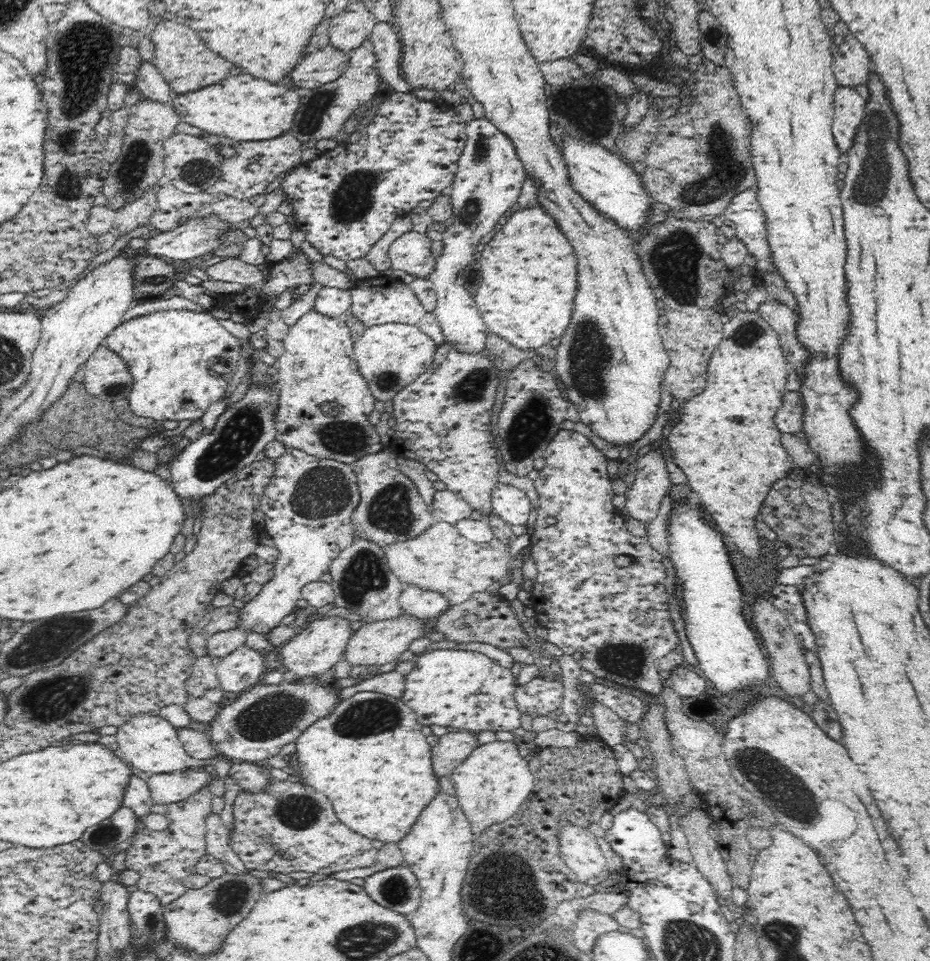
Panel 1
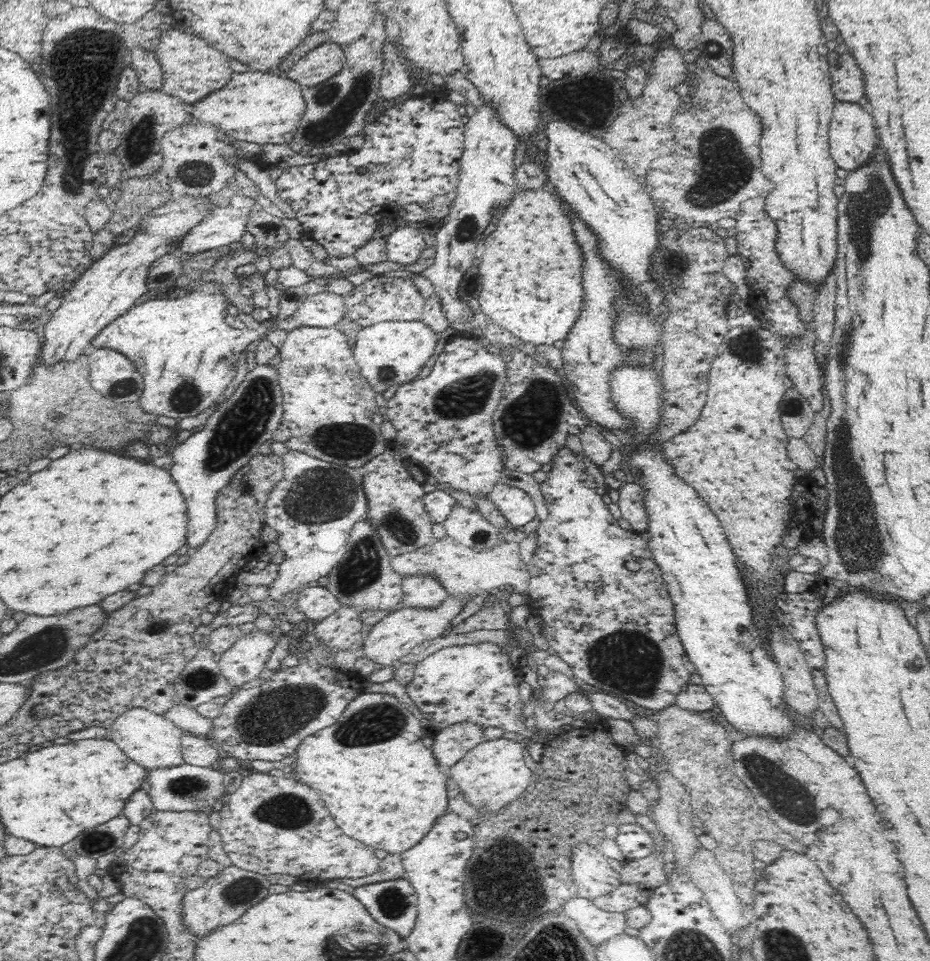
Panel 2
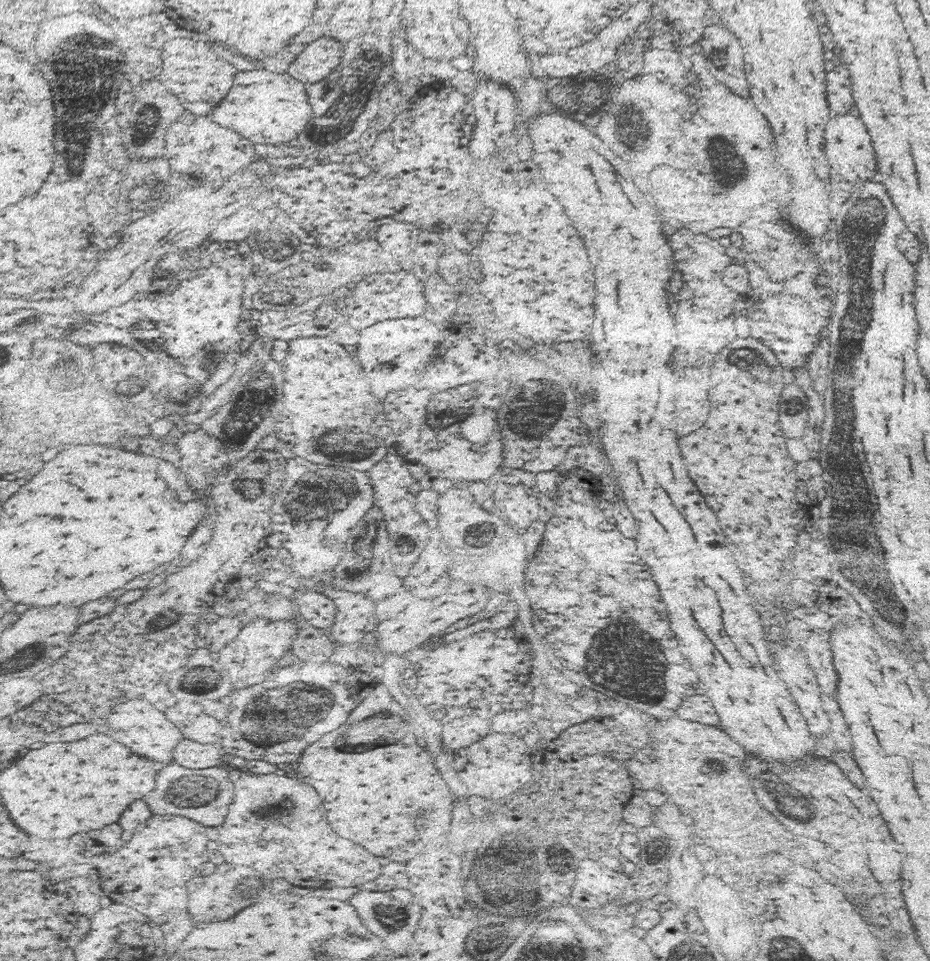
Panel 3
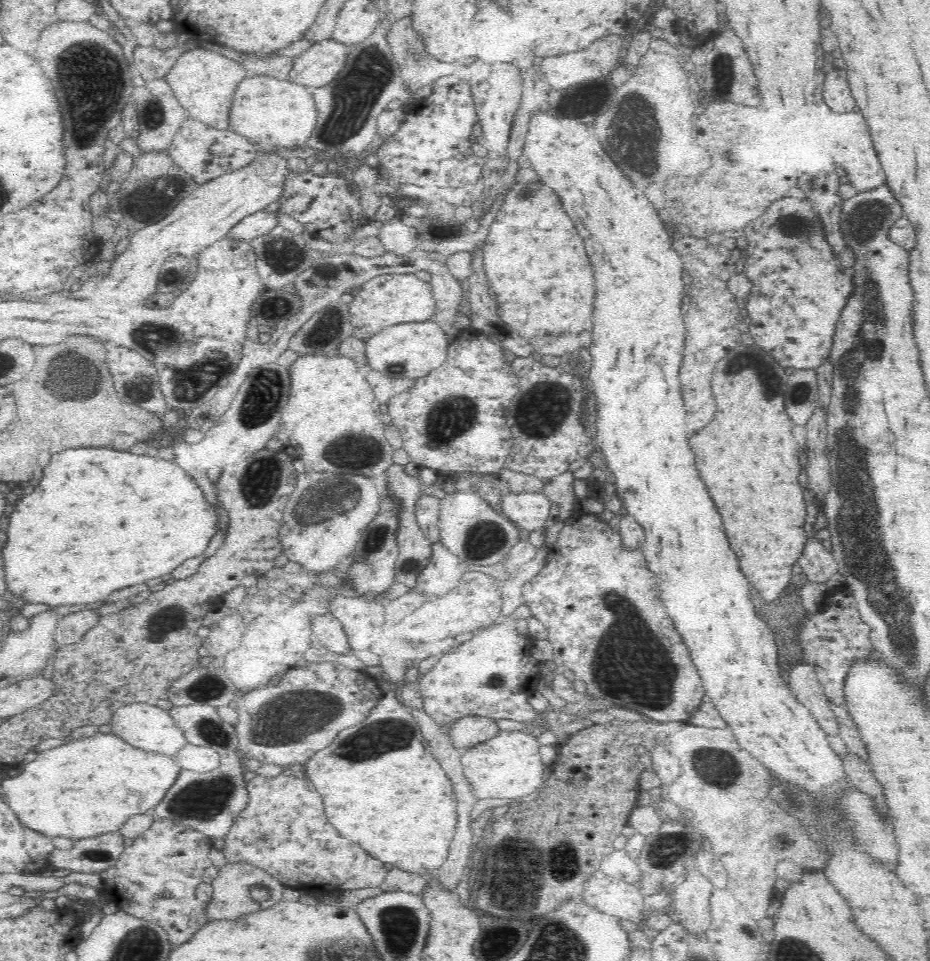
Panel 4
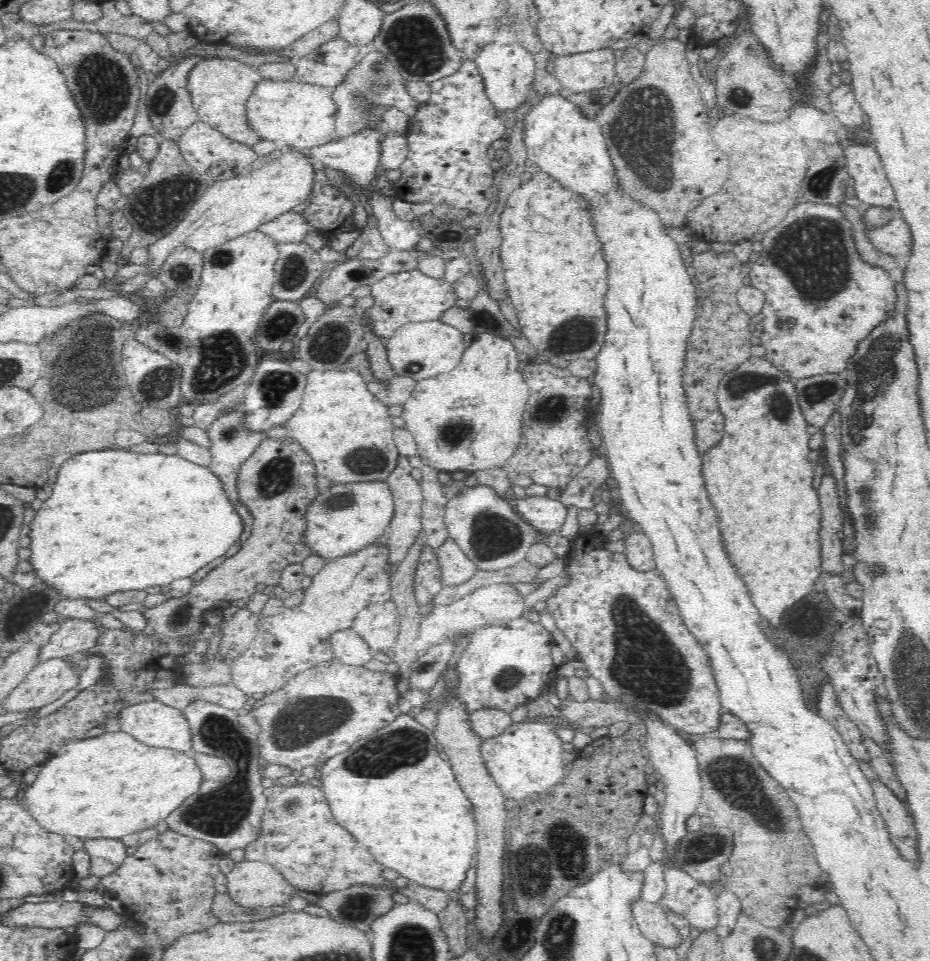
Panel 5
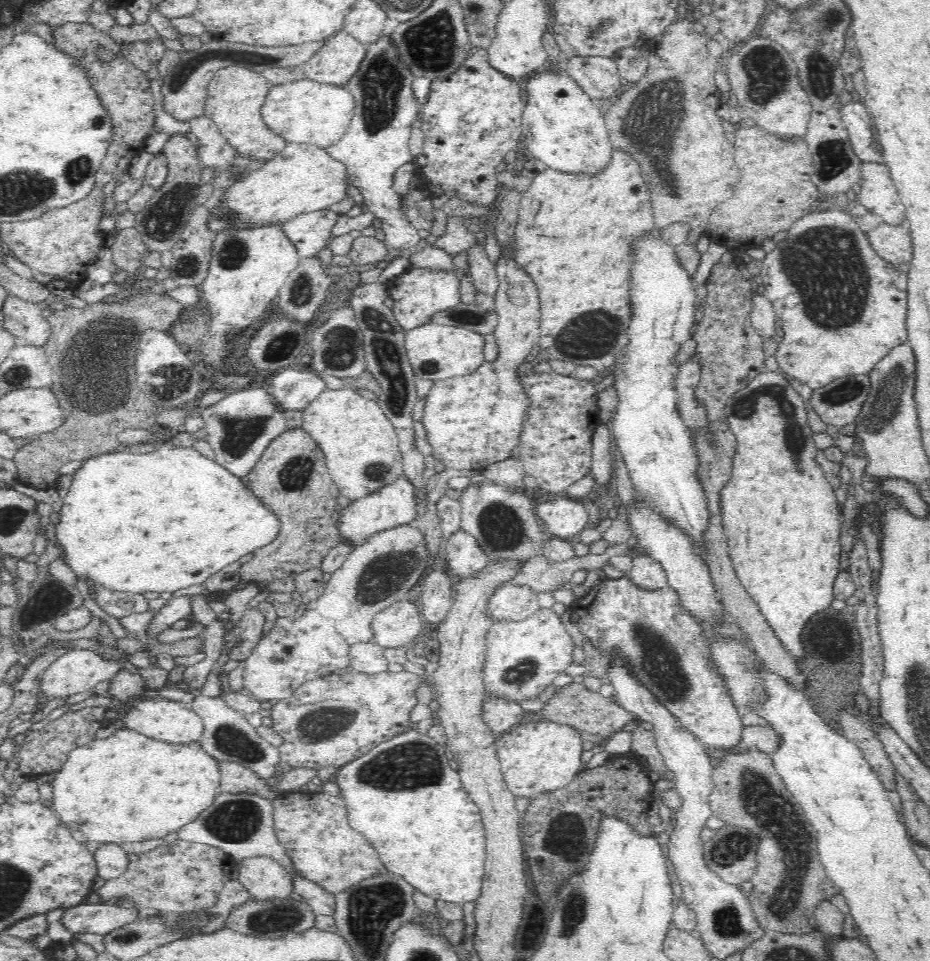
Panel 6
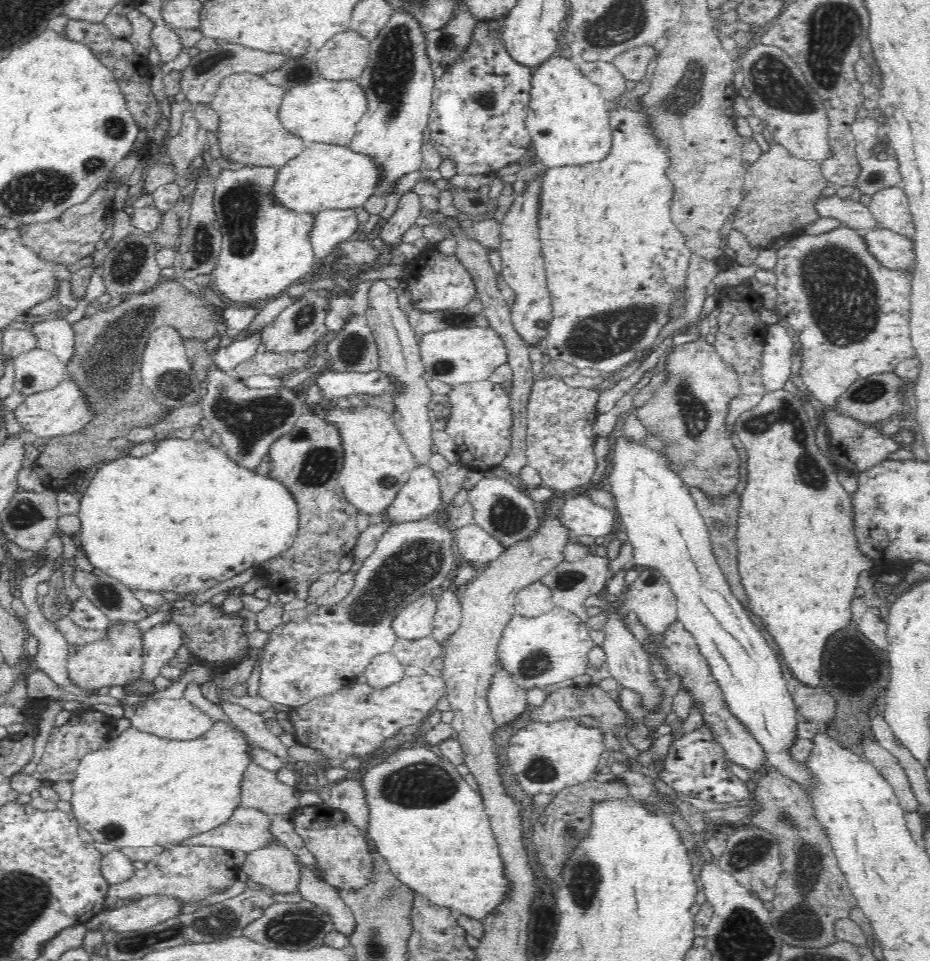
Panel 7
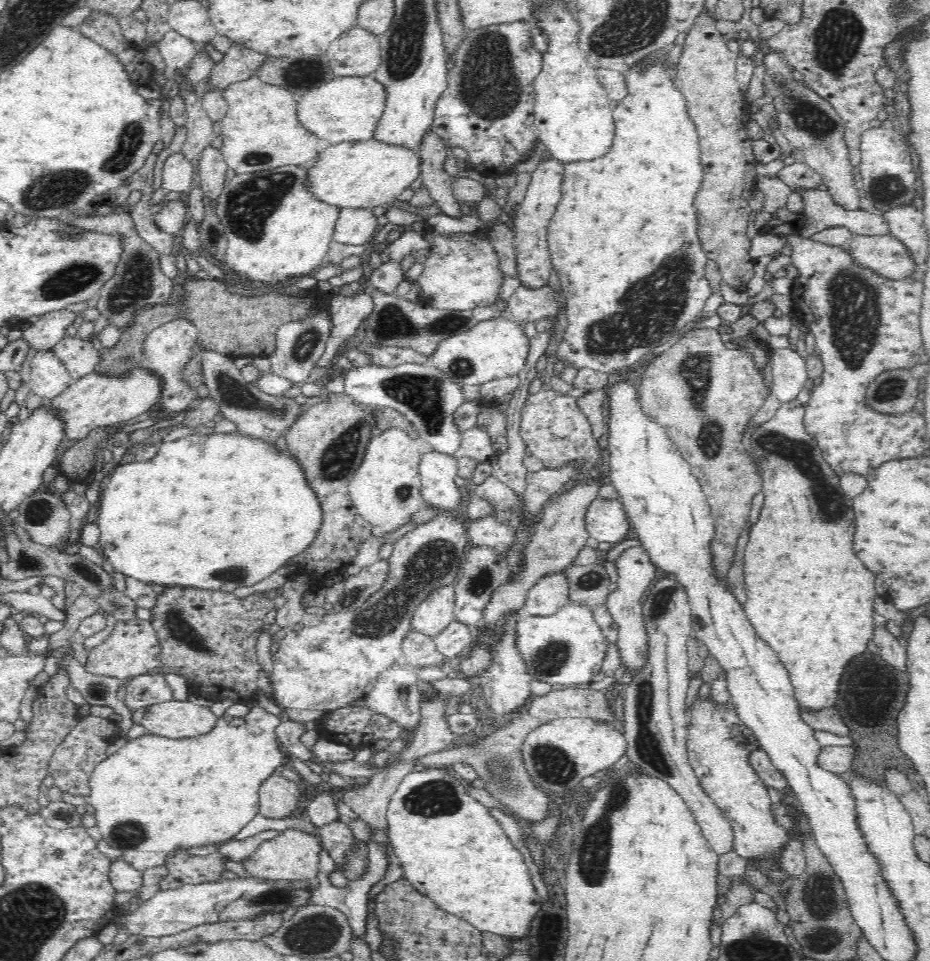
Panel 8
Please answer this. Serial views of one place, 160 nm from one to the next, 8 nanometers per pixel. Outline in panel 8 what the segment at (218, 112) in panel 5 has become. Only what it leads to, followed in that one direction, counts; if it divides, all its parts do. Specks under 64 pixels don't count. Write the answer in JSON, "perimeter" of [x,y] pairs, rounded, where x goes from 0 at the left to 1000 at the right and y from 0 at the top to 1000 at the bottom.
{"perimeter":[[[271,78],[262,83],[249,84],[238,95],[245,117],[235,126],[239,131],[239,152],[235,154],[241,169],[254,180],[275,180],[303,173],[329,174],[342,160],[346,148],[333,139],[318,123],[318,104],[305,91],[288,87]]]}

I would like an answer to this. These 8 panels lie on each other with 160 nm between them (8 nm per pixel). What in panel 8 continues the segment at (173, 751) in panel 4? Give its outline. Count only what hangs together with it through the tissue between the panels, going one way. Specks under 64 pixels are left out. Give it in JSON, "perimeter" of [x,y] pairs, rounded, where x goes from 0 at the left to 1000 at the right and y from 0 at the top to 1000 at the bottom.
{"perimeter":[[[187,726],[159,734],[153,741],[153,755],[161,764],[187,770],[226,762],[233,750],[225,736]]]}

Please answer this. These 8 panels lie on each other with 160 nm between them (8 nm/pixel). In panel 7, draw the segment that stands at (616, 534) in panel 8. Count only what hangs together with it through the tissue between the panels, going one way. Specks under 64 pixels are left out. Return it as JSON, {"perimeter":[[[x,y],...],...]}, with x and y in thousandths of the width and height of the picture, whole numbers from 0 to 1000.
{"perimeter":[[[626,511],[617,517],[609,518],[599,529],[599,541],[612,552],[616,561],[624,558],[652,559],[659,557],[661,532],[637,524]]]}

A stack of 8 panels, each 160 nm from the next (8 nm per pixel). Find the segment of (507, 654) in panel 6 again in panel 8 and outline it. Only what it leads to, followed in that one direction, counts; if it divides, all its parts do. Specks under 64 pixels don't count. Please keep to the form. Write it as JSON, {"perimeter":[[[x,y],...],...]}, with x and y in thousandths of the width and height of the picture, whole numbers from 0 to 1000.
{"perimeter":[[[613,626],[591,641],[557,638],[552,651],[552,672],[563,688],[571,708],[584,708],[597,715],[616,714],[645,706],[655,668],[639,645],[637,635]]]}

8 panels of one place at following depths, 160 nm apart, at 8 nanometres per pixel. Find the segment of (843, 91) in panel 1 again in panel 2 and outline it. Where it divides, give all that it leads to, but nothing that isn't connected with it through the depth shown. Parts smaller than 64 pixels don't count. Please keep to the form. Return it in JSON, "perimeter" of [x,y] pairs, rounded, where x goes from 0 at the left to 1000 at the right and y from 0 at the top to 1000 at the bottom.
{"perimeter":[[[899,106],[891,131],[891,157],[897,169],[903,173],[905,181],[913,181],[938,166],[945,148],[940,124],[928,107]]]}

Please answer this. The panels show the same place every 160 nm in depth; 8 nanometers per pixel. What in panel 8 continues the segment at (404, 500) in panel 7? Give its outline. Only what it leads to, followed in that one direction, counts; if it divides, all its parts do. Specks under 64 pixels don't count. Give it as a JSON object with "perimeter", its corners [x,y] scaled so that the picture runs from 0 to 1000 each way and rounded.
{"perimeter":[[[462,469],[453,475],[449,489],[452,504],[451,516],[456,528],[468,529],[468,531],[475,531],[477,533],[487,533],[499,518],[490,505],[488,497],[491,493],[491,478],[487,475],[473,472],[468,469]]]}

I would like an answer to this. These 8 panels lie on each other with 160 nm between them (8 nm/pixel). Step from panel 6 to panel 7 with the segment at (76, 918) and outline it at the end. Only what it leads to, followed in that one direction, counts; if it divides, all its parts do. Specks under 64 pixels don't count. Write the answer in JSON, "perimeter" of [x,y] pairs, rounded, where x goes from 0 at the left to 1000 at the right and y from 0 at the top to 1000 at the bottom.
{"perimeter":[[[159,932],[146,938],[142,937],[139,943],[124,944],[123,947],[112,945],[102,949],[88,964],[92,969],[115,970],[146,970],[159,964],[172,961],[176,957],[196,951],[196,941],[188,939],[183,932]]]}

